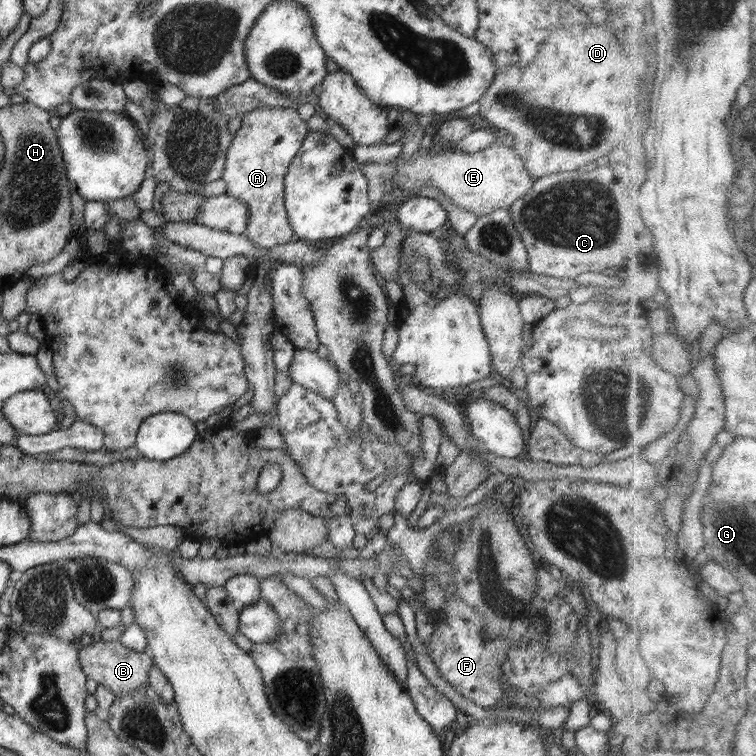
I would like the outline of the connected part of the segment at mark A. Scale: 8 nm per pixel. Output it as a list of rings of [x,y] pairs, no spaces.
[[[294,106],[253,108],[249,113],[243,113],[242,126],[234,135],[234,140],[226,152],[226,168],[221,178],[226,183],[226,195],[239,199],[248,207],[250,216],[245,235],[263,251],[295,239],[295,232],[288,221],[285,208],[284,178],[309,132],[307,122],[298,115]]]

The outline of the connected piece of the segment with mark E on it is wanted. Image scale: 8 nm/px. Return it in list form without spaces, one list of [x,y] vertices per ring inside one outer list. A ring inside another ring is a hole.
[[[494,143],[490,148],[475,154],[453,151],[432,154],[431,150],[424,149],[410,156],[408,160],[398,157],[390,164],[368,163],[362,166],[361,170],[369,181],[370,201],[376,207],[383,206],[391,193],[396,193],[402,198],[418,196],[420,188],[428,185],[438,188],[452,205],[476,215],[477,218],[497,209],[508,209],[516,200],[526,196],[532,184],[536,182],[526,171],[520,154],[500,143]],[[392,187],[395,191],[391,190]]]

